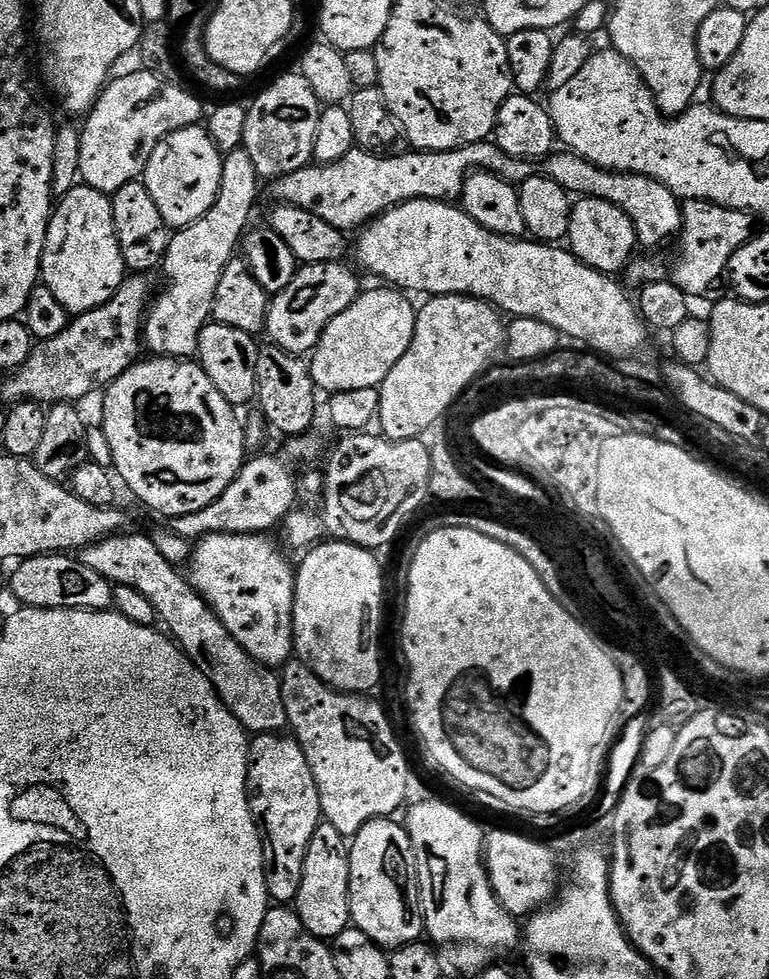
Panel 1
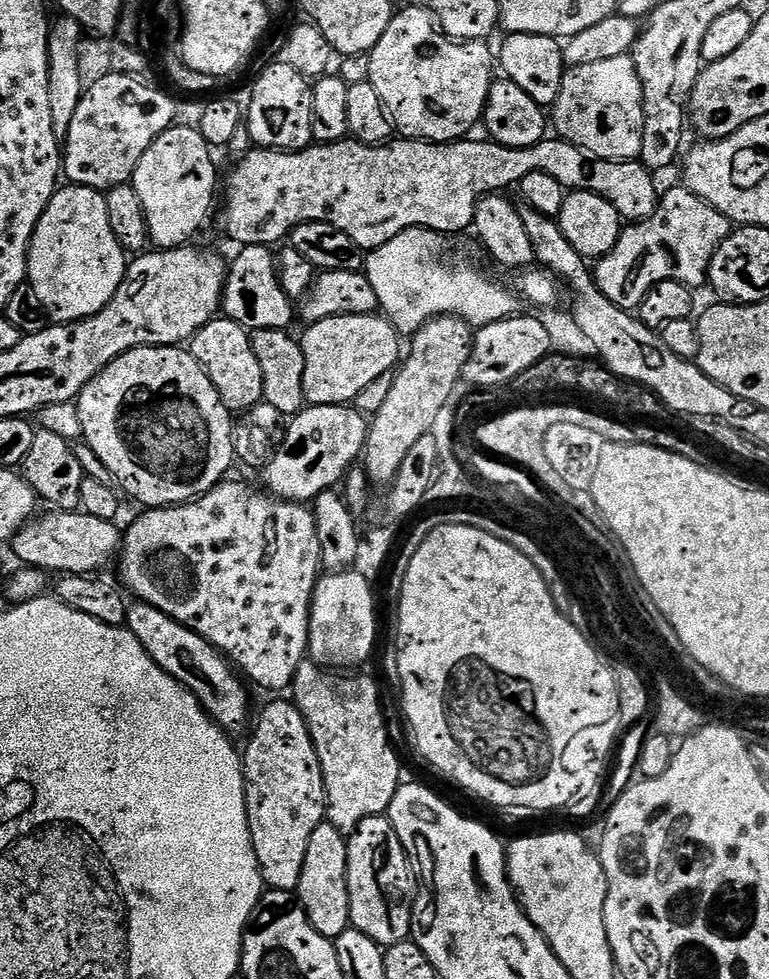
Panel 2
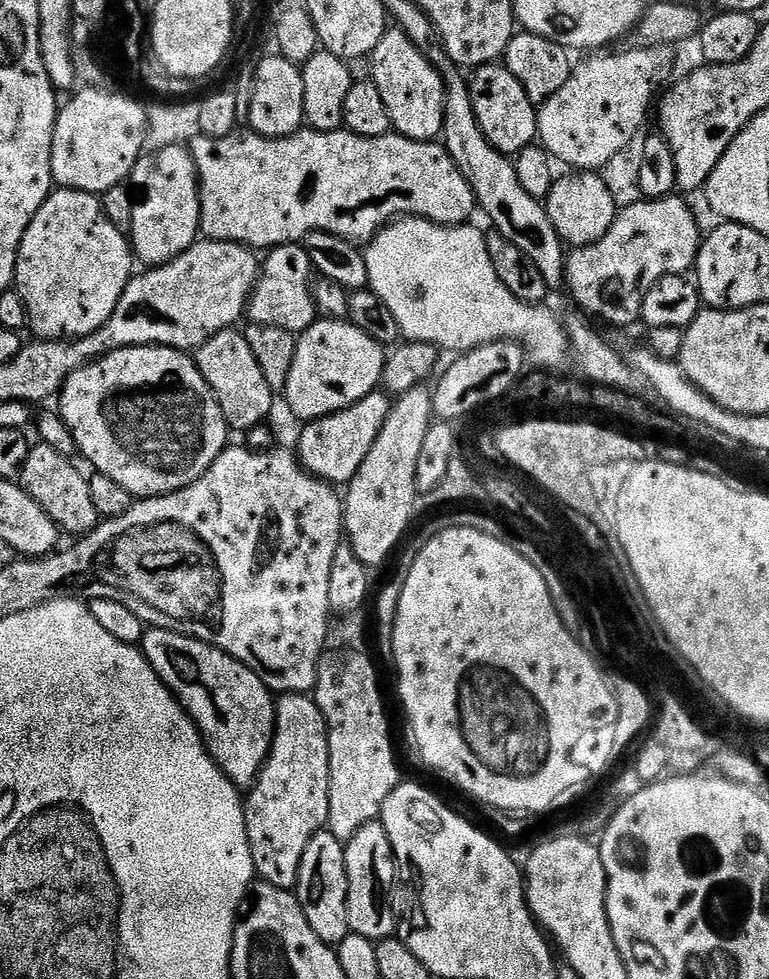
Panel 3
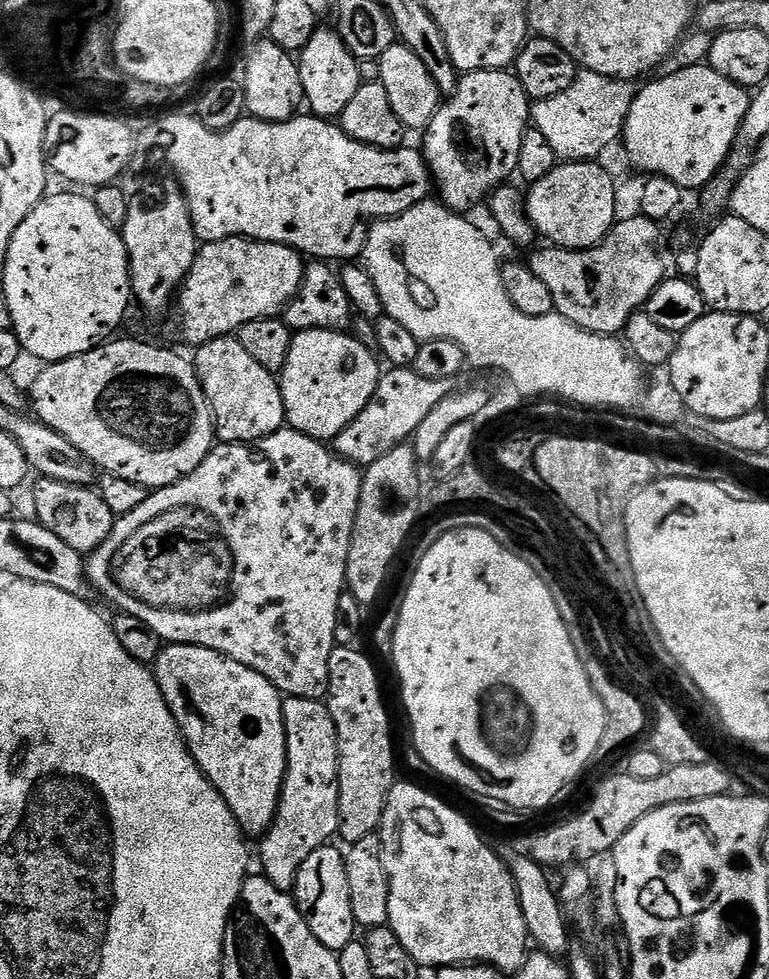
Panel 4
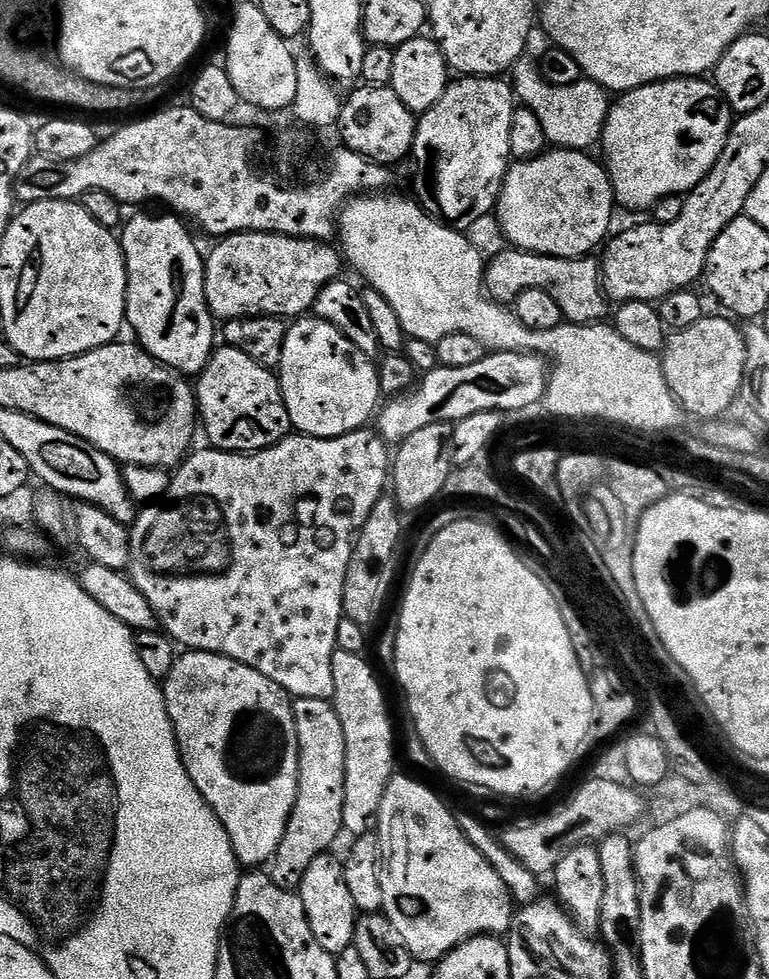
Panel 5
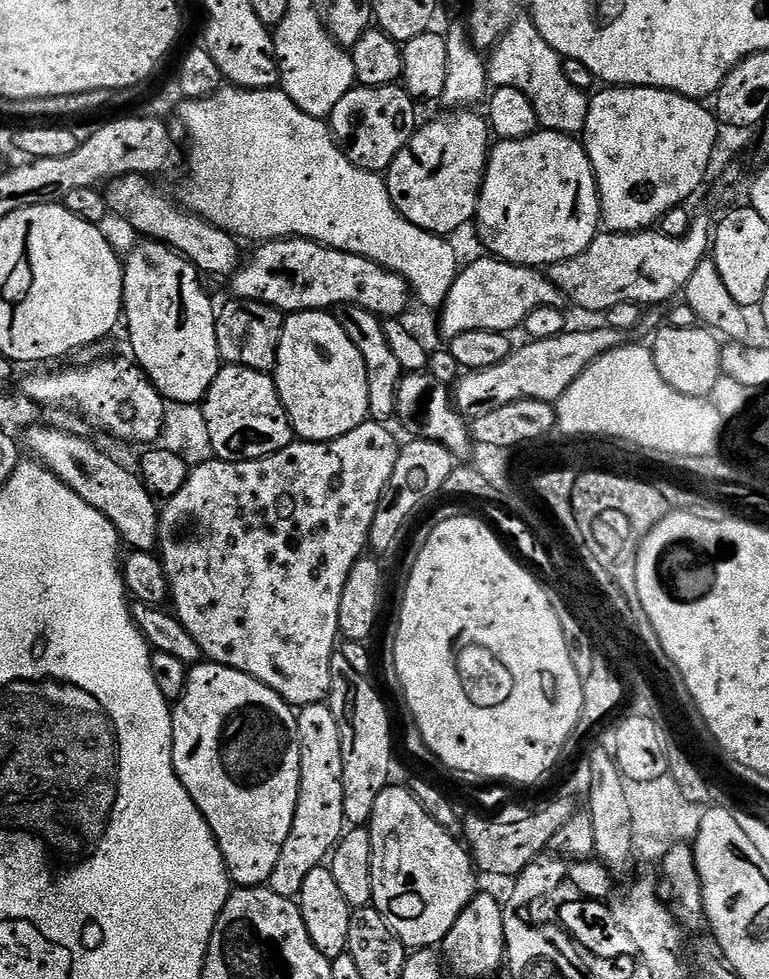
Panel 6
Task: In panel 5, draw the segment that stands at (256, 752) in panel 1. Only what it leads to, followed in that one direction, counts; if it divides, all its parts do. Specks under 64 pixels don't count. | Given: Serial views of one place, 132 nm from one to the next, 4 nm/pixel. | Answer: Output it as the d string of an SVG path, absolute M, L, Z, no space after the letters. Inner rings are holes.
M318 698L297 699L292 705L292 713L300 747L298 794L294 802L294 810L290 814L290 822L286 826L286 834L270 861L270 875L278 886L296 890L299 889L302 878L306 878L306 870L310 870L310 862L314 862L314 858L325 855L331 849L328 847L344 832L342 806L346 794L346 734L342 734L342 722L338 718L335 707L329 701Z

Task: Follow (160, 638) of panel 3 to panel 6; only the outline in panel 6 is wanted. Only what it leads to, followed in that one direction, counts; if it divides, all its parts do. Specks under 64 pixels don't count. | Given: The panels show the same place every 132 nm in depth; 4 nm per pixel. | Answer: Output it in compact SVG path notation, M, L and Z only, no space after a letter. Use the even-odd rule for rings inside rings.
M201 662L188 668L184 693L172 708L172 765L176 776L198 806L202 818L210 826L224 865L228 867L229 881L241 888L259 888L267 885L270 874L274 874L274 866L278 866L278 854L282 854L282 846L286 846L286 838L290 838L290 826L294 826L294 810L298 806L300 793L300 743L296 740L296 717L293 705L287 704L274 690L270 690L268 686L242 670L227 668L225 664L215 662Z

